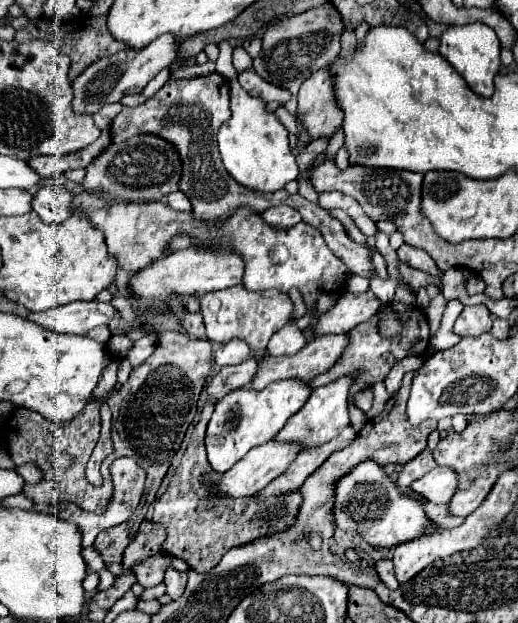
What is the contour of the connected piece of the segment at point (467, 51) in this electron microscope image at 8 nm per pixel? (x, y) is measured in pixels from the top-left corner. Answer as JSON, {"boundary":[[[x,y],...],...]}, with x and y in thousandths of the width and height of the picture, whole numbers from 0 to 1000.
{"boundary":[[[931,35],[900,42],[869,42],[849,61],[849,87],[880,109],[900,135],[934,157],[954,151],[954,122],[965,116],[965,64],[954,48]]]}

